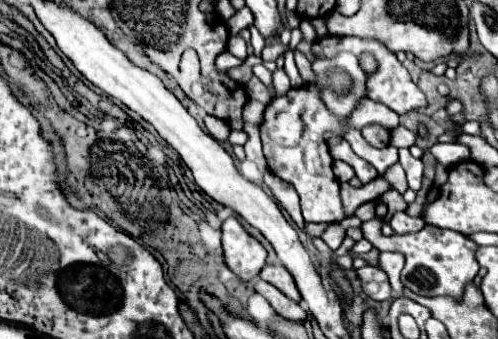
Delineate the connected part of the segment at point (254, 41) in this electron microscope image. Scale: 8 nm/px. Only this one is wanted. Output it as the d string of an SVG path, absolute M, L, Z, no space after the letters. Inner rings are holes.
M254 25L250 26L248 29L251 33L250 43L254 49L254 54L260 56L263 48L265 47L265 39L258 32L257 28Z

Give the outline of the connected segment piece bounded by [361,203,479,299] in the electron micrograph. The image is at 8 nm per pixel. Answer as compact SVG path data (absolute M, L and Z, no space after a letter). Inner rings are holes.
M379 203L376 213L377 217L373 221L363 223L361 231L363 231L365 239L371 241L373 247L377 247L379 251L393 251L393 253L401 253L405 257L405 267L401 271L403 287L407 287L413 293L423 295L423 297L461 299L461 295L465 293L465 287L473 281L473 277L479 271L479 263L475 259L479 245L471 237L467 237L459 231L433 227L429 223L425 223L425 227L417 233L385 237L385 235L381 235L382 224L379 223L379 218L383 218L383 214L387 213L387 207L383 203Z

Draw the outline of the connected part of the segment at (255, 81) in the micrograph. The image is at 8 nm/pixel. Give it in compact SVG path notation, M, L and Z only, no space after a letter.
M253 76L246 84L246 92L250 99L258 100L264 106L267 106L272 100L266 86L256 76Z

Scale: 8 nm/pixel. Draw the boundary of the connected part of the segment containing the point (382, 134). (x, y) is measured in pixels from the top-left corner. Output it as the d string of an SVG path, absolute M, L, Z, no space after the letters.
M367 125L367 127L363 127L363 129L365 129L365 131L361 131L361 133L363 133L363 137L365 137L365 141L367 141L369 145L373 145L373 147L377 147L377 149L389 145L389 131L383 129L381 125Z

